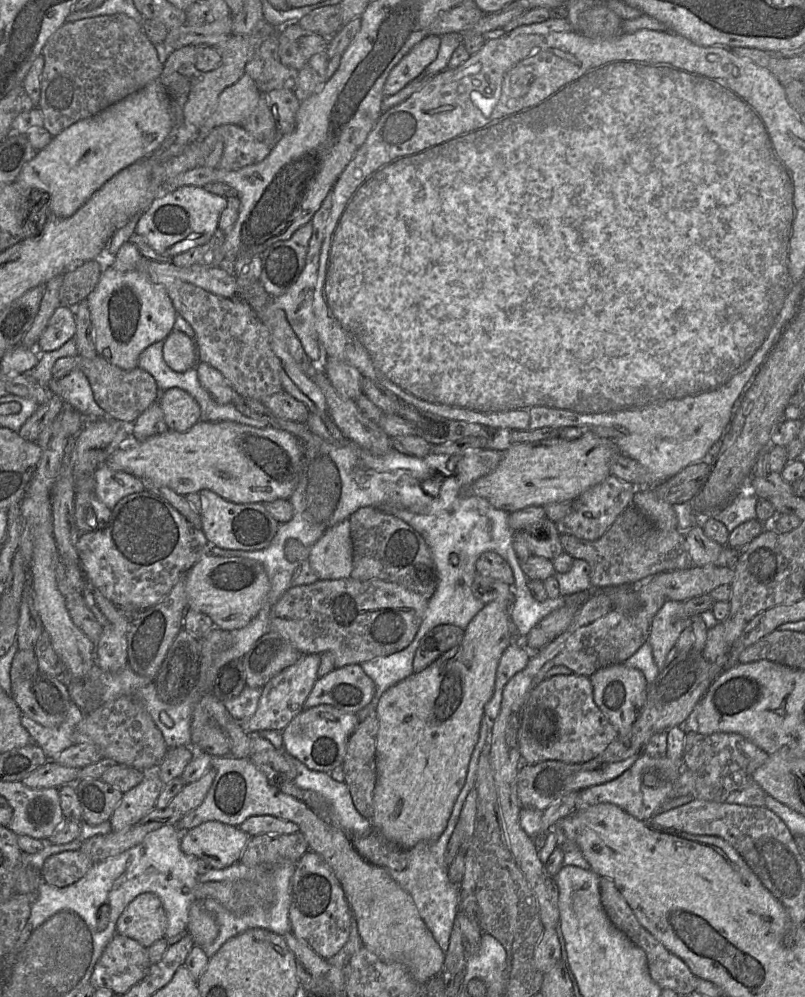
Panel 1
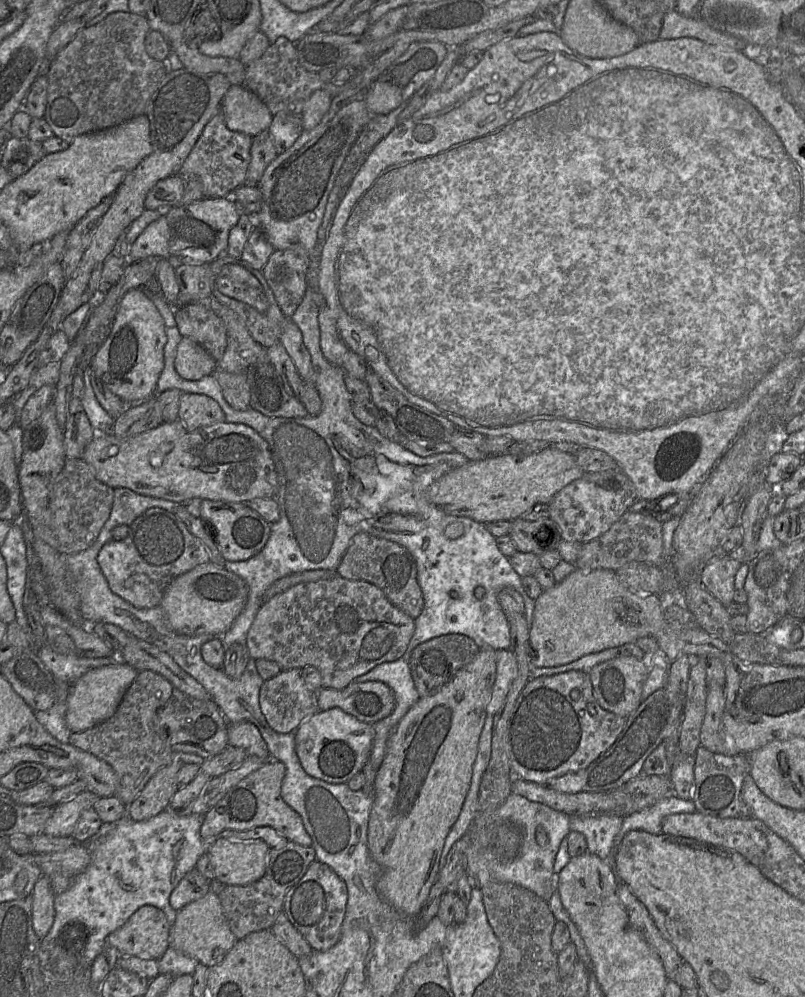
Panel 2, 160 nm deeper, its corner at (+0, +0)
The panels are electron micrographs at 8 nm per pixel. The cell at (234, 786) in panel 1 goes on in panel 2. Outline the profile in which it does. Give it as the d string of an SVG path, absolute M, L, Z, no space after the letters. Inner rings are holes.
M269 759L261 768L231 787L224 797L204 814L200 828L201 837L210 841L224 830L249 830L269 826L284 835L288 841L302 846L312 846L312 838L304 827L302 817L281 796L285 772L286 767L282 762Z

